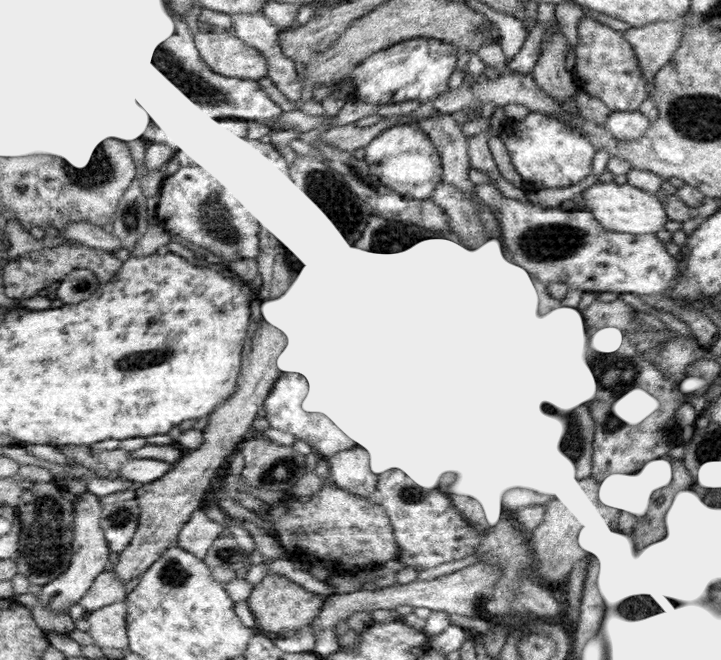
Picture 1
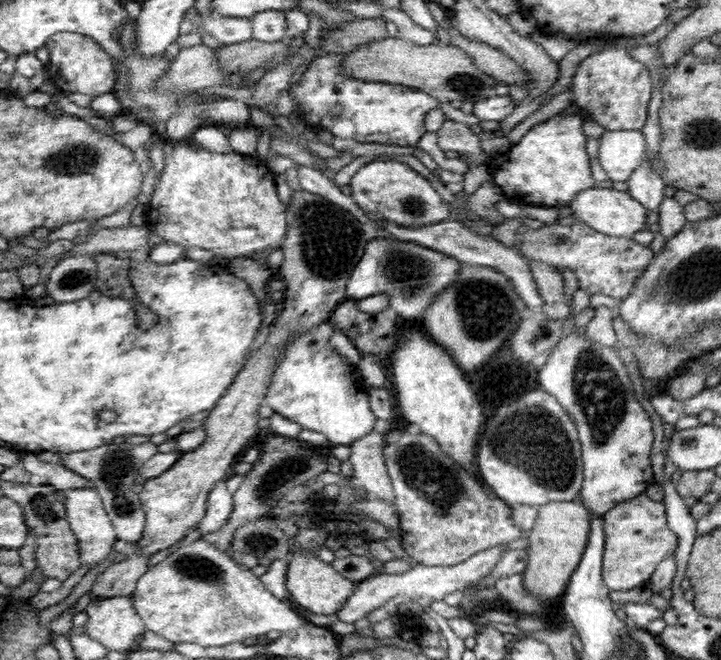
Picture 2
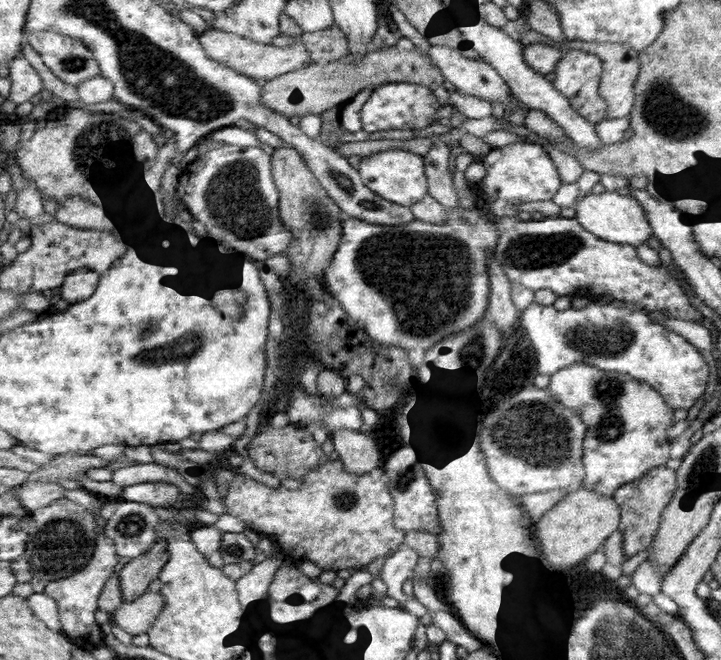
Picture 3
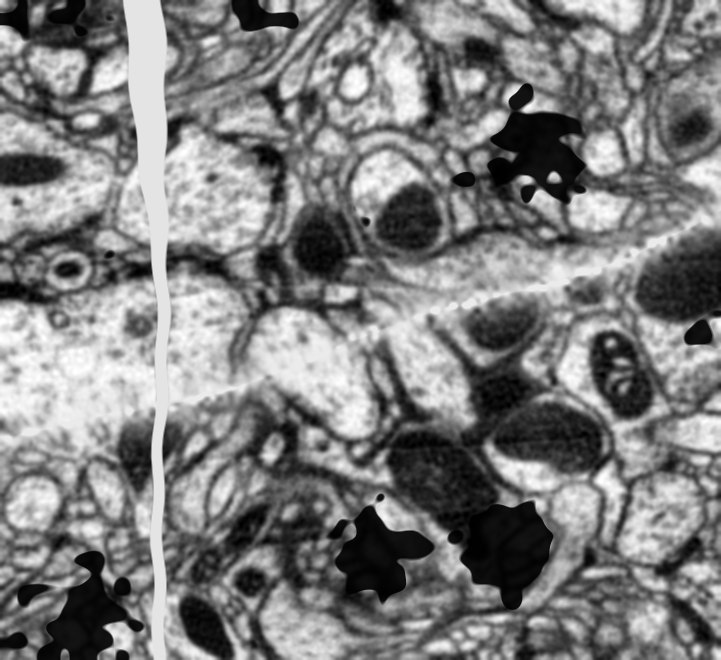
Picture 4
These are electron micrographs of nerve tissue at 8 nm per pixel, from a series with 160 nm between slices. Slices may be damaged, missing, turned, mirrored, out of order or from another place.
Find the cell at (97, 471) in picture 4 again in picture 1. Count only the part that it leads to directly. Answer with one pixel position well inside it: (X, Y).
(91, 548)

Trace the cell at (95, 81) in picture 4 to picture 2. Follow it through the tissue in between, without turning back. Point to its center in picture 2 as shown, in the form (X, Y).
(159, 26)

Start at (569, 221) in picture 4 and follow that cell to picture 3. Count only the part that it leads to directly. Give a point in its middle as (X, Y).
(616, 219)

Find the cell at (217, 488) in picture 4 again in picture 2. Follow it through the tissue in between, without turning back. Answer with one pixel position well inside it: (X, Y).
(221, 500)

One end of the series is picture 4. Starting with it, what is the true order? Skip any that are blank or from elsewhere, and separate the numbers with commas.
4, 2, 1, 3

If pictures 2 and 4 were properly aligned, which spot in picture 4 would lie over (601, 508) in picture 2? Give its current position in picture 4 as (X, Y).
(627, 490)

